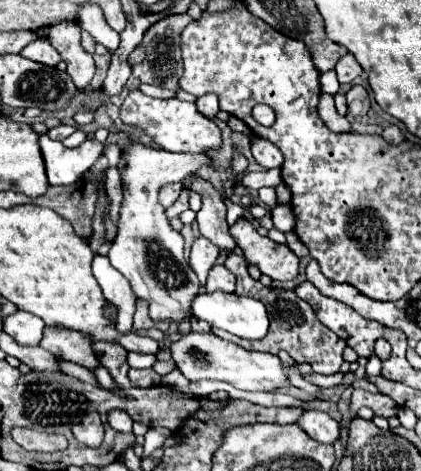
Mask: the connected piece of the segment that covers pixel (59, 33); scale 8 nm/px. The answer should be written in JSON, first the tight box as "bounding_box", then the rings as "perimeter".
{"bounding_box":[48,21,94,91],"perimeter":[[[64,21],[50,27],[48,41],[62,55],[66,71],[72,77],[74,85],[84,91],[94,77],[94,59],[80,45],[80,25]]]}

